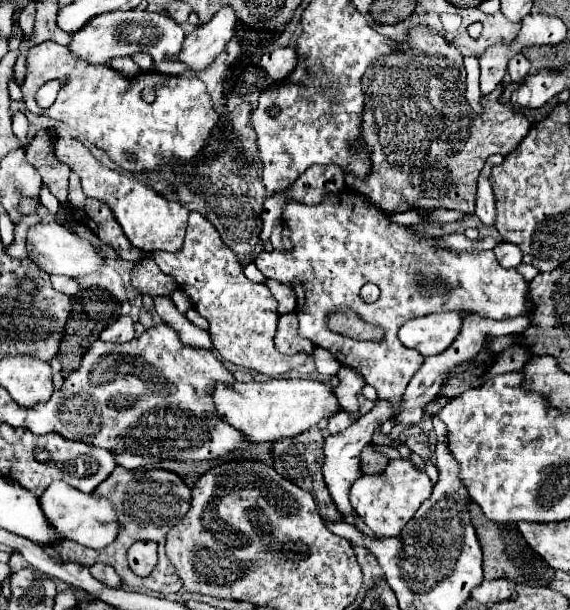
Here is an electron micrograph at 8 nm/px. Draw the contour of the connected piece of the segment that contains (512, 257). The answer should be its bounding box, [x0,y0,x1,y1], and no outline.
[495,242,521,268]

